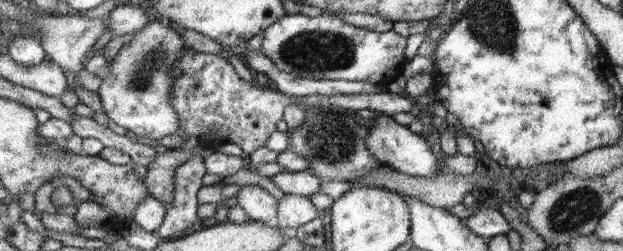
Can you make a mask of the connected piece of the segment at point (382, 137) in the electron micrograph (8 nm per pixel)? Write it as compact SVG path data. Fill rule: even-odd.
M390 115L376 116L374 126L368 126L368 130L370 134L367 136L366 145L374 153L376 160L382 161L397 172L418 178L434 178L438 174L438 160L432 154L426 138L420 138L418 134L410 132L406 126L394 122Z

